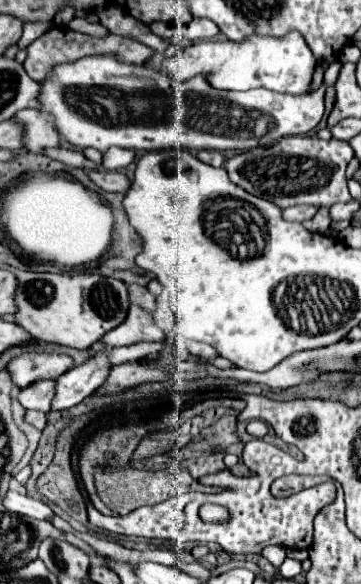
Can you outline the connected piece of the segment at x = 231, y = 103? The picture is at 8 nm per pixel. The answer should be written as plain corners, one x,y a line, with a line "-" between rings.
90,55
84,59
60,63
40,83
40,91
32,107
46,113
58,135
76,149
94,147
106,153
110,147
122,147
136,153
162,149
216,149
216,151
246,151
266,147
282,137
310,133
324,115
326,85
306,95
286,95
270,89
224,91
210,85
206,75
196,75
184,83
176,83
162,67
154,69
148,63
134,65
114,59
114,55

